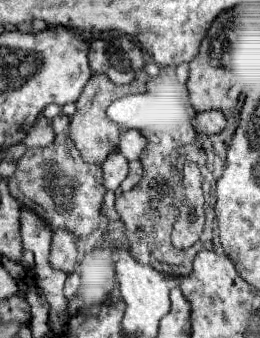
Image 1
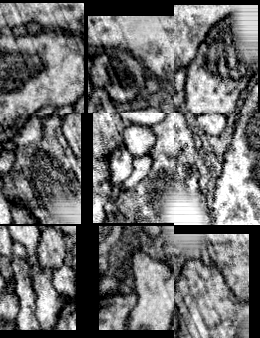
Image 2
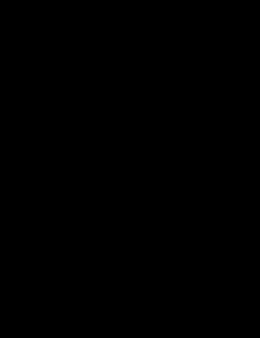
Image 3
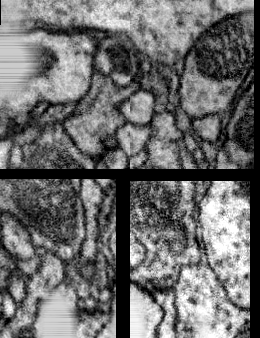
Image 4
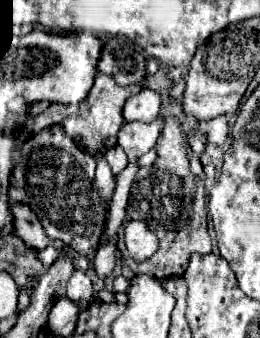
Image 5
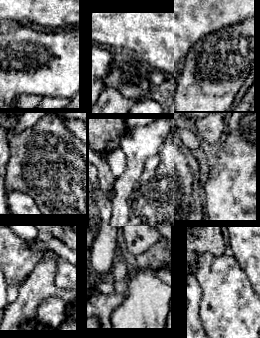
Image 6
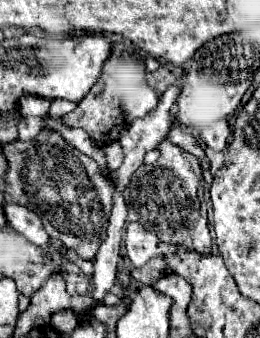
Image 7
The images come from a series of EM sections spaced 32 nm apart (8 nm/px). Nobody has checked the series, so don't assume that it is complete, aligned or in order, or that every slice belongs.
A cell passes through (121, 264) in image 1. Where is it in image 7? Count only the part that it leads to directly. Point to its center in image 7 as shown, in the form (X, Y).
(142, 334)

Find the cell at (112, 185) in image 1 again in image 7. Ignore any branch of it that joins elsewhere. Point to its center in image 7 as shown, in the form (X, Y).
(114, 153)

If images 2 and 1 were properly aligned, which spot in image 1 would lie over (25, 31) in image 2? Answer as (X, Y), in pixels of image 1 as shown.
(28, 28)

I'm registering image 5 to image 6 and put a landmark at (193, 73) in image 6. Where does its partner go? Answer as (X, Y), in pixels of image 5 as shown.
(199, 75)

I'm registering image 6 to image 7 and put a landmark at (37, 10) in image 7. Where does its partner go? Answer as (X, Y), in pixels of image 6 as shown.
(29, 5)

